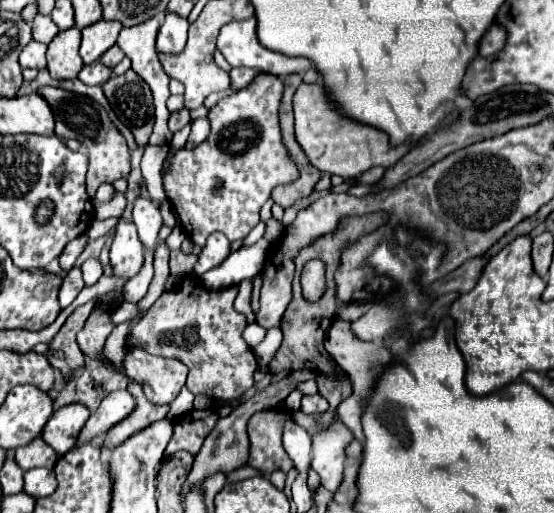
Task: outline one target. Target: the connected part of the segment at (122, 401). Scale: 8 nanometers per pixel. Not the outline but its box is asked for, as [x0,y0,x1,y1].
[76,390,134,446]

